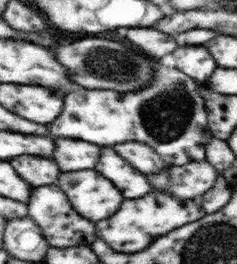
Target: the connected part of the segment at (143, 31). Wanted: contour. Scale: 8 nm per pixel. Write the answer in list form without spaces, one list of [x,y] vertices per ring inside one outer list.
[[[131,27],[127,29],[127,38],[131,43],[139,45],[145,55],[153,57],[165,57],[167,53],[171,53],[173,49],[177,49],[177,41],[173,35],[161,33],[157,29],[149,29],[149,27]]]

